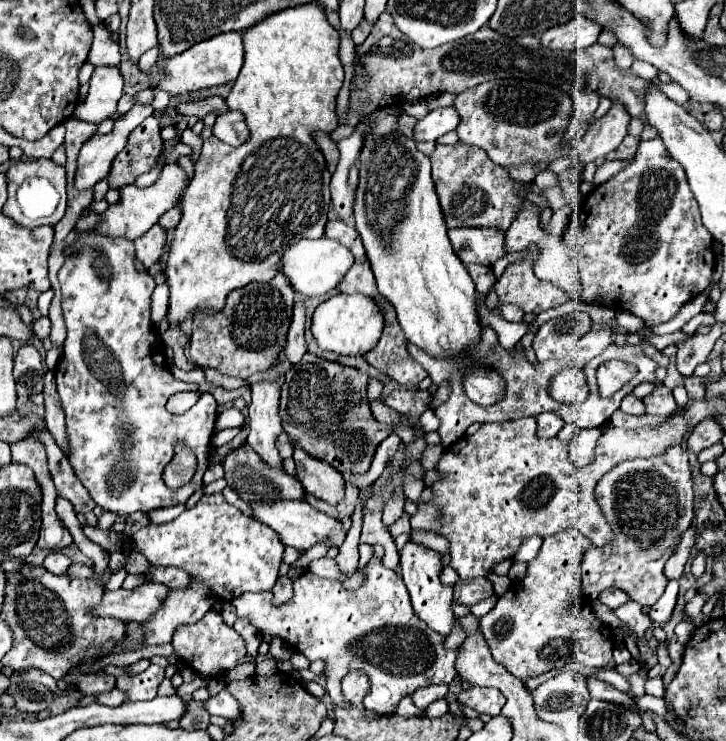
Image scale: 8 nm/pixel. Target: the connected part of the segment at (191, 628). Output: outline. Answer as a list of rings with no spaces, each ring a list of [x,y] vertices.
[[[225,602],[221,616],[218,612],[210,610],[200,622],[178,626],[176,632],[174,632],[174,636],[172,636],[172,646],[176,650],[176,656],[180,656],[194,670],[194,674],[198,674],[198,676],[202,676],[206,680],[224,676],[226,672],[230,672],[232,668],[236,668],[242,658],[246,658],[246,642],[232,628],[236,620],[235,607],[231,602]]]

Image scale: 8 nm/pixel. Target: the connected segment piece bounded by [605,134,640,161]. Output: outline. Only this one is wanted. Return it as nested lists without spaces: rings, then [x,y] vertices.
[[[626,136],[620,146],[613,152],[609,153],[605,159],[608,161],[613,160],[626,160],[634,157],[640,139],[636,136]]]

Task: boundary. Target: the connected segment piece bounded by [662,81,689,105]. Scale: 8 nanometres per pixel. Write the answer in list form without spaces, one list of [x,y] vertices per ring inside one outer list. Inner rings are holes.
[[[672,81],[668,86],[662,86],[662,90],[664,90],[664,94],[668,94],[677,104],[683,105],[689,100],[688,93],[676,82]]]

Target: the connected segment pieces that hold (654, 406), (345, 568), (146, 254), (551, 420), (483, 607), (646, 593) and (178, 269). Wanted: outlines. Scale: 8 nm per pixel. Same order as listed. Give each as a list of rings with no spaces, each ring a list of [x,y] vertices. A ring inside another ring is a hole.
[[[660,384],[652,394],[648,394],[644,398],[644,404],[646,404],[646,412],[648,414],[660,414],[660,416],[668,416],[676,410],[676,400],[672,396],[672,392]]]
[[[360,492],[357,504],[352,515],[352,524],[346,535],[343,544],[335,558],[336,563],[343,572],[354,573],[358,567],[359,561],[359,538],[362,528],[362,501],[365,496]]]
[[[154,224],[146,234],[142,234],[140,238],[134,240],[136,246],[136,258],[150,268],[152,264],[156,264],[164,252],[166,246],[166,232],[162,230],[160,224]]]
[[[542,412],[542,414],[536,416],[536,420],[538,420],[538,434],[542,438],[556,436],[564,426],[564,420],[554,412]]]
[[[490,596],[490,598],[486,598],[484,602],[474,604],[474,606],[470,608],[470,612],[472,612],[476,618],[482,618],[484,614],[488,614],[488,612],[490,612],[490,608],[496,604],[496,600],[498,600],[498,596]]]
[[[674,446],[656,458],[622,462],[604,474],[596,486],[596,502],[612,526],[614,540],[584,552],[580,564],[584,592],[598,596],[598,592],[614,586],[642,606],[652,606],[668,584],[662,568],[694,520],[692,500],[688,450],[682,446]]]
[[[304,4],[304,6],[296,6],[292,10],[282,10],[280,14],[272,14],[272,18],[258,22],[256,26],[250,26],[244,32],[244,66],[226,98],[228,108],[240,110],[246,116],[248,122],[248,130],[250,130],[250,138],[240,144],[240,146],[226,146],[224,142],[216,140],[216,136],[210,136],[208,140],[204,140],[202,146],[202,154],[200,160],[196,162],[196,174],[192,178],[192,182],[188,184],[188,188],[184,190],[184,208],[182,208],[182,220],[174,230],[174,238],[170,244],[170,258],[166,264],[166,284],[170,288],[170,324],[180,324],[186,320],[188,314],[192,314],[198,308],[210,310],[210,312],[220,312],[226,296],[230,290],[242,288],[250,282],[268,282],[272,280],[278,272],[280,272],[280,260],[284,256],[284,252],[294,246],[298,240],[302,238],[322,238],[324,236],[324,228],[328,222],[328,210],[332,204],[330,198],[330,172],[326,168],[326,160],[324,154],[320,152],[316,140],[314,140],[314,132],[326,132],[330,134],[332,130],[338,128],[338,118],[336,118],[336,96],[338,90],[342,88],[344,82],[344,68],[338,56],[338,46],[340,46],[340,36],[338,32],[328,24],[328,20],[324,18],[324,14],[320,12],[320,8],[316,4]]]

